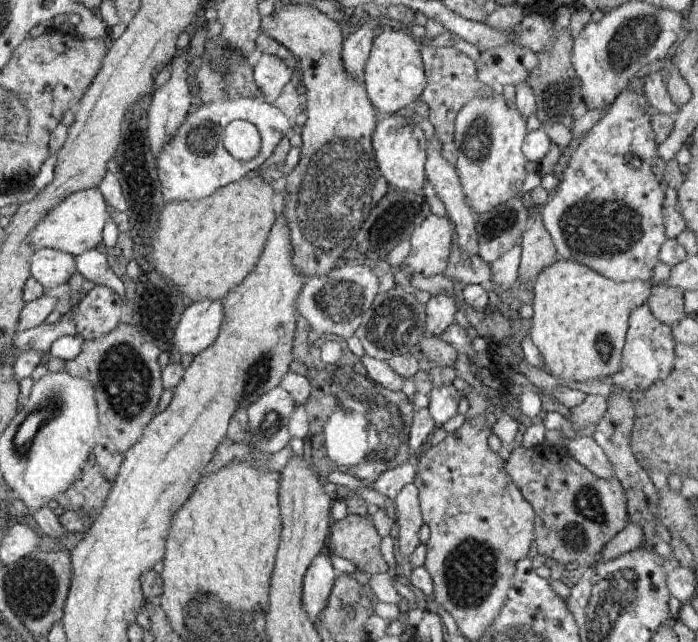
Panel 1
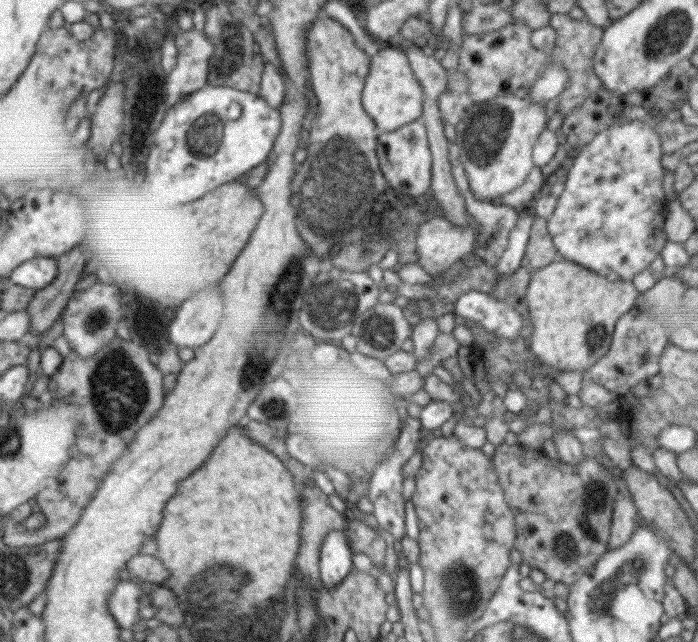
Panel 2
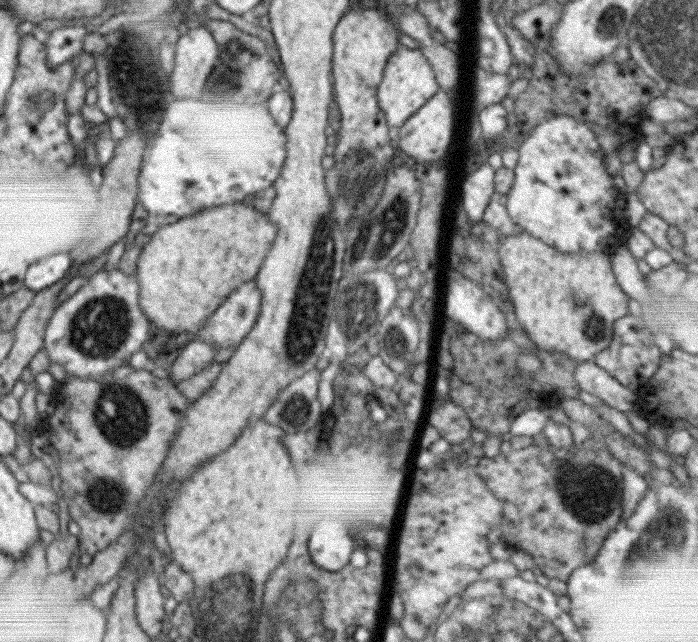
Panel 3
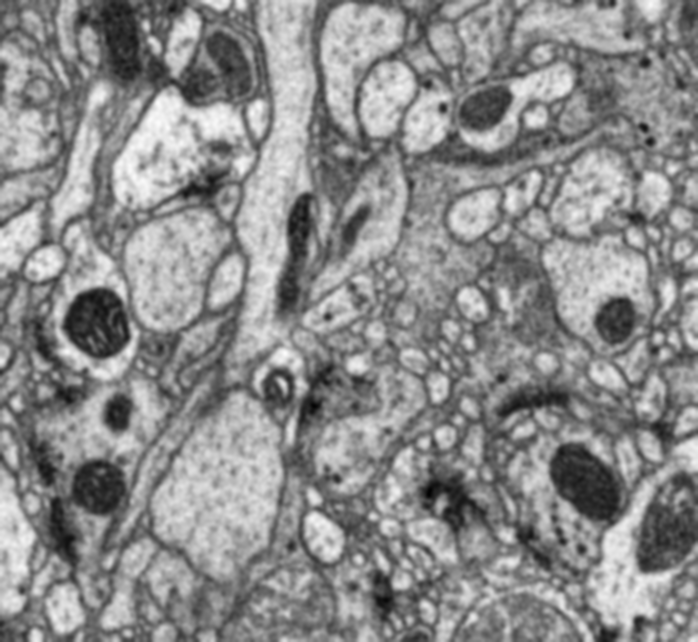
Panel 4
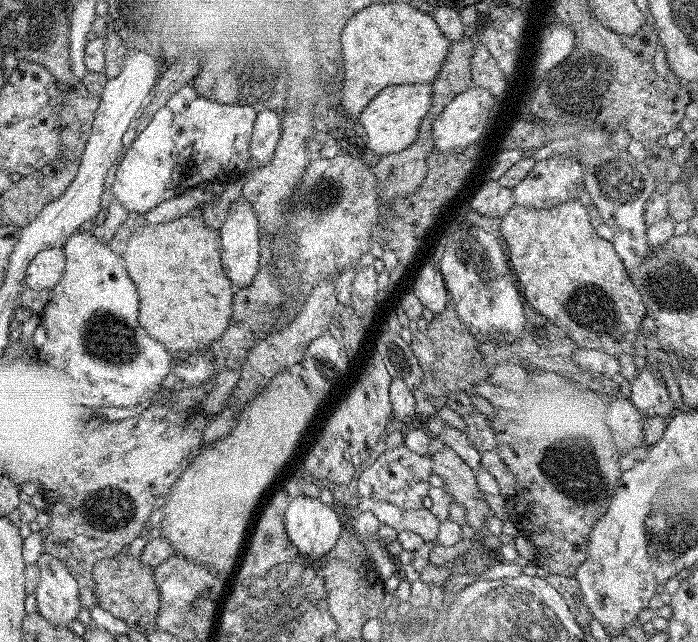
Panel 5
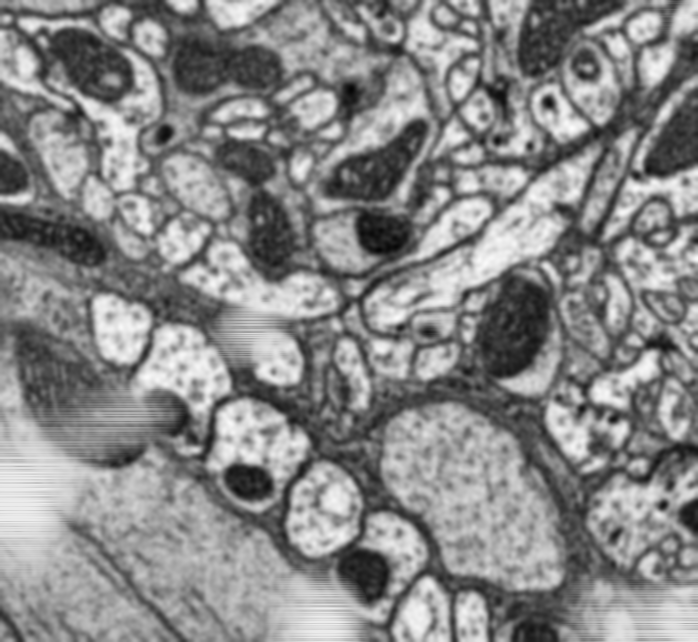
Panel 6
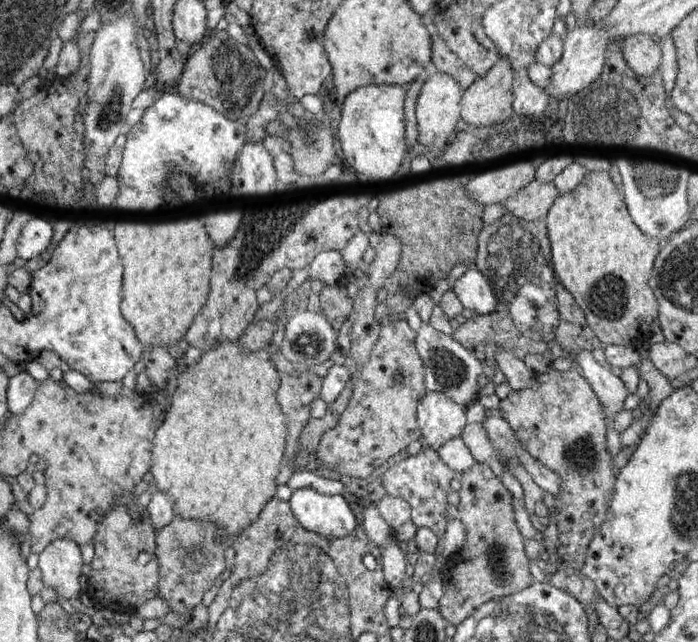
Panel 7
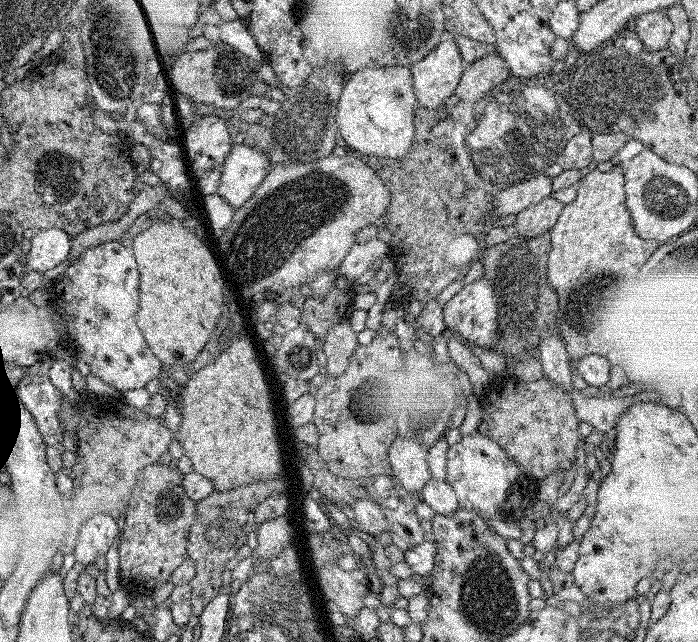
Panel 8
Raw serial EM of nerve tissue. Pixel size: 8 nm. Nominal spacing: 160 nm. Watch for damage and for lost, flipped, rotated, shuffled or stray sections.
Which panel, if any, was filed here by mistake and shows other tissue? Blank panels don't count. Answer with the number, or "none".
6

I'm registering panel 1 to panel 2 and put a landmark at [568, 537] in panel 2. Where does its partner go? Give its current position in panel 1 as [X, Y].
[580, 530]

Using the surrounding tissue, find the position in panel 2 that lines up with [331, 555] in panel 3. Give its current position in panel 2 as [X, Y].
[334, 552]

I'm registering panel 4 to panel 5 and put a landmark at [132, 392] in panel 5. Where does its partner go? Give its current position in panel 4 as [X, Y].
[110, 374]

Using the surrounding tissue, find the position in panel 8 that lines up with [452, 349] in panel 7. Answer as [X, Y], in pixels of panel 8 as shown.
[431, 368]

